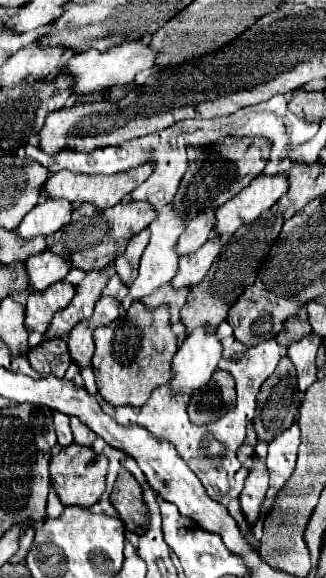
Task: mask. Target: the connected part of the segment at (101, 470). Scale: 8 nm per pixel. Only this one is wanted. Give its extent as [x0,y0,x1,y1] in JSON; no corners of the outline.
[51,444,109,506]

